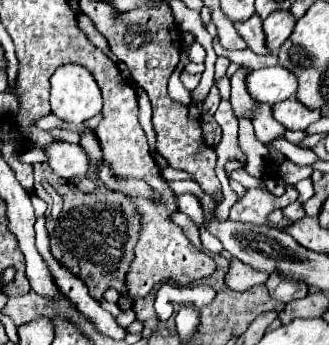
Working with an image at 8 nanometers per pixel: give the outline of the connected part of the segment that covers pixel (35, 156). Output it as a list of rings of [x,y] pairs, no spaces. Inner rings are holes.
[[[36,148],[31,149],[30,154],[20,154],[19,159],[23,163],[32,165],[35,163],[44,163],[47,160],[46,155],[44,154],[44,151],[41,148],[39,148],[39,150],[37,151]]]

